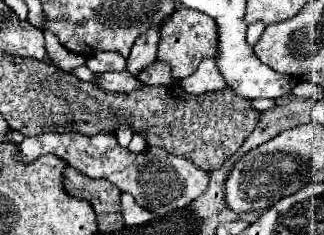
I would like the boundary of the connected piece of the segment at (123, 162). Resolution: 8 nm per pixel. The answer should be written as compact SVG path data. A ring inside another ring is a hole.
M104 131L92 137L80 133L42 133L36 137L24 137L22 143L16 143L16 147L20 161L36 161L42 155L56 155L92 179L108 179L122 193L130 193L138 205L156 215L184 209L200 197L208 185L208 173L196 167L190 159L178 157L162 147L146 147L142 153L132 153L118 145L114 133Z

